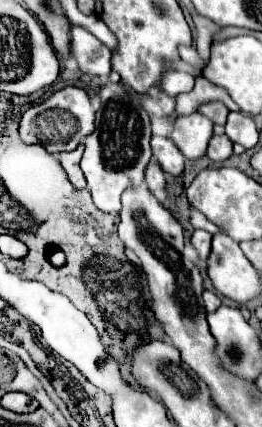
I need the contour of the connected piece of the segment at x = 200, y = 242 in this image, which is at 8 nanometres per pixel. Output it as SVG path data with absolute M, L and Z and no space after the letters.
M194 231L194 235L190 237L190 241L192 241L194 249L198 251L200 259L208 259L208 255L210 255L210 239L212 239L212 235L206 233L206 231Z

